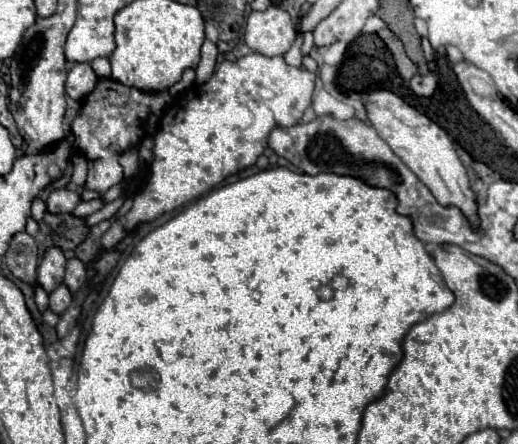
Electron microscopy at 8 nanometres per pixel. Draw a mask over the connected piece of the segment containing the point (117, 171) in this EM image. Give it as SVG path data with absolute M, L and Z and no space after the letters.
M88 161L88 177L84 189L94 189L98 193L108 191L110 187L122 181L122 167L118 161Z

